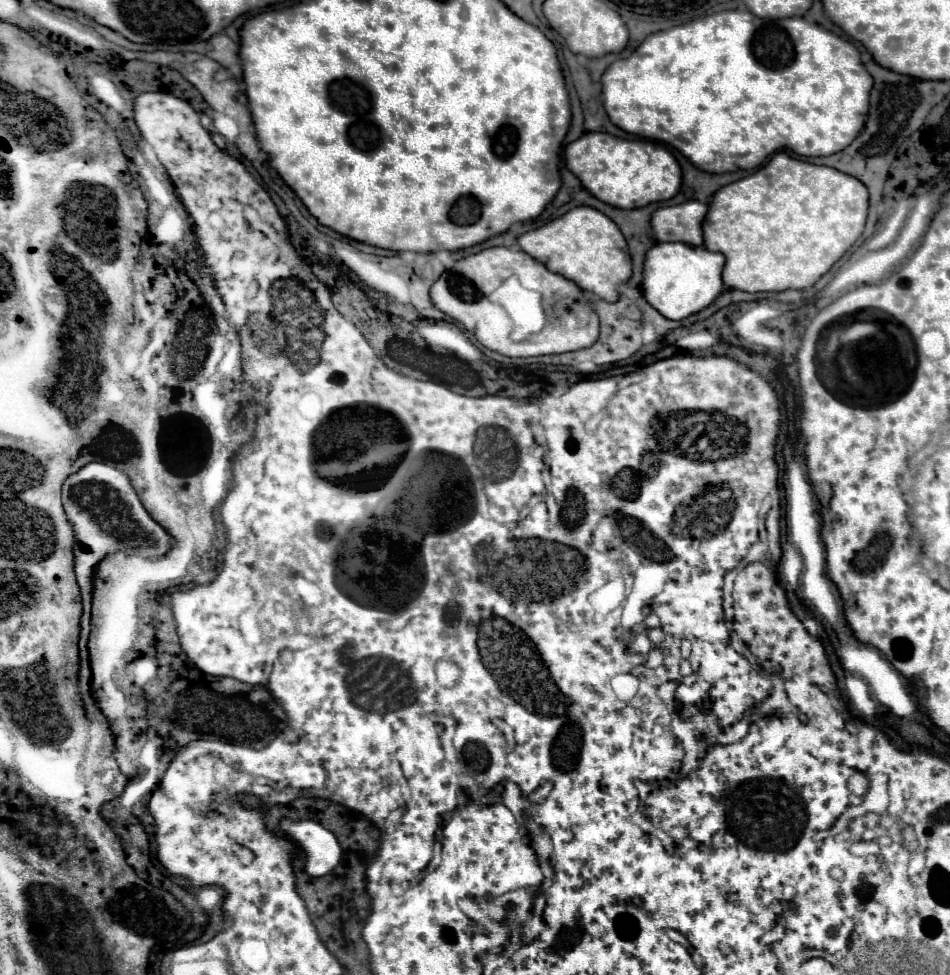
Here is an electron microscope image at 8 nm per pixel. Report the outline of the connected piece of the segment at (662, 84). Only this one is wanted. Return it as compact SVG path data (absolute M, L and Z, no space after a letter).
M726 10L726 12L716 12L704 18L698 18L694 22L662 30L656 34L650 34L636 50L634 54L626 60L616 60L608 66L608 70L602 76L602 94L604 94L604 108L610 116L610 120L622 128L624 132L636 134L646 140L656 140L674 146L678 152L682 152L696 168L704 172L714 172L714 174L724 174L724 172L736 172L736 170L754 170L768 156L772 156L776 150L790 148L800 156L830 156L846 146L852 144L852 140L860 134L868 108L870 108L870 90L874 86L874 78L868 74L864 64L860 62L860 52L858 48L824 30L818 24L810 24L804 18L786 18L786 20L760 20L748 10Z

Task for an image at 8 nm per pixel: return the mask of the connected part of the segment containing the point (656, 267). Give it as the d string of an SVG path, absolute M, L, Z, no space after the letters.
M680 242L656 244L646 252L644 262L644 298L666 318L682 320L710 306L724 290L722 270L726 258L718 252L710 252L704 246L688 246Z

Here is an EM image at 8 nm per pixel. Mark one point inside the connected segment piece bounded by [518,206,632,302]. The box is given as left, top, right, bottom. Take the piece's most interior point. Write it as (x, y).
(586, 246)

